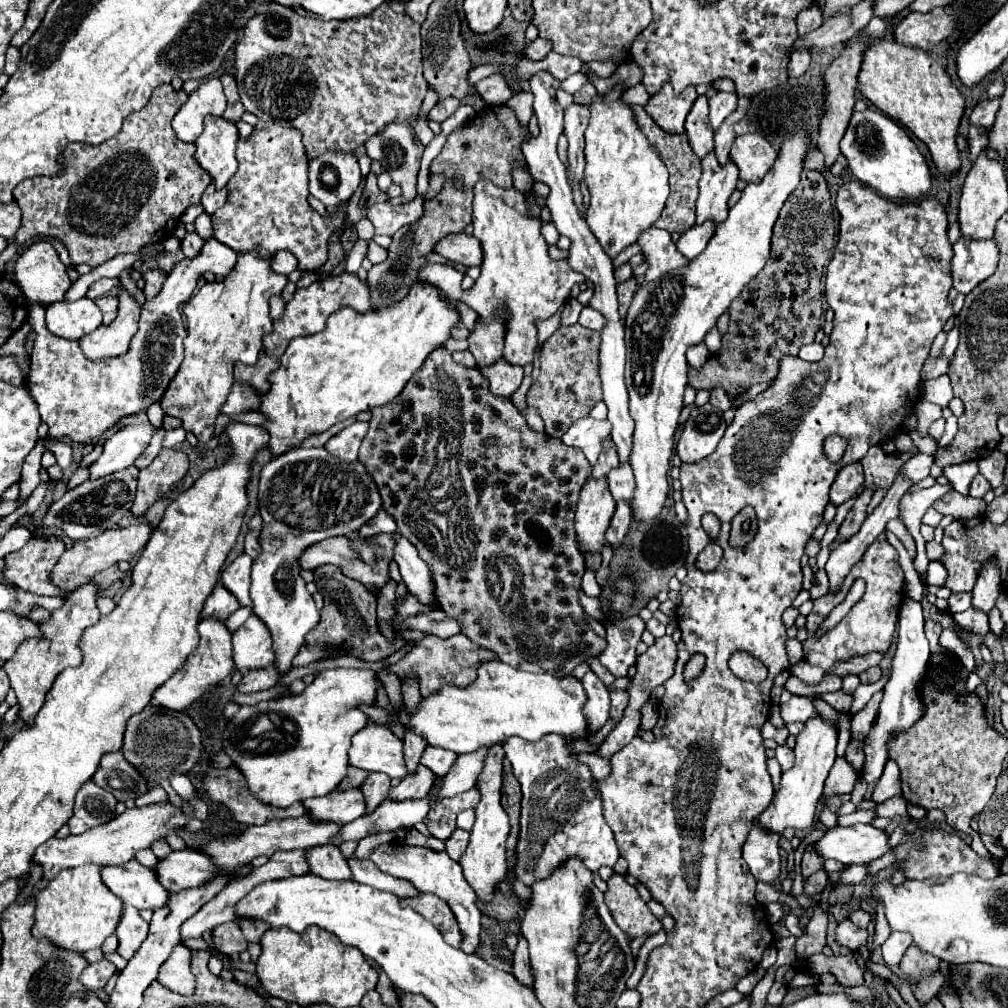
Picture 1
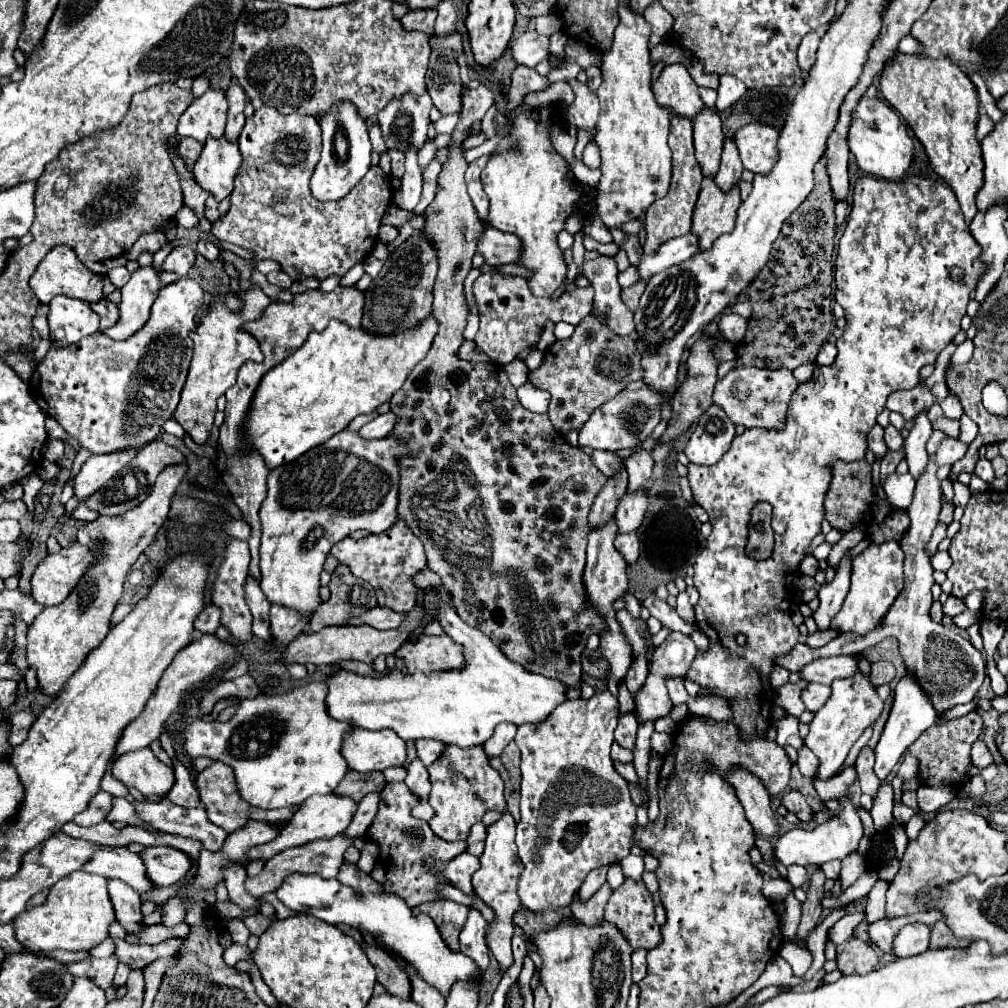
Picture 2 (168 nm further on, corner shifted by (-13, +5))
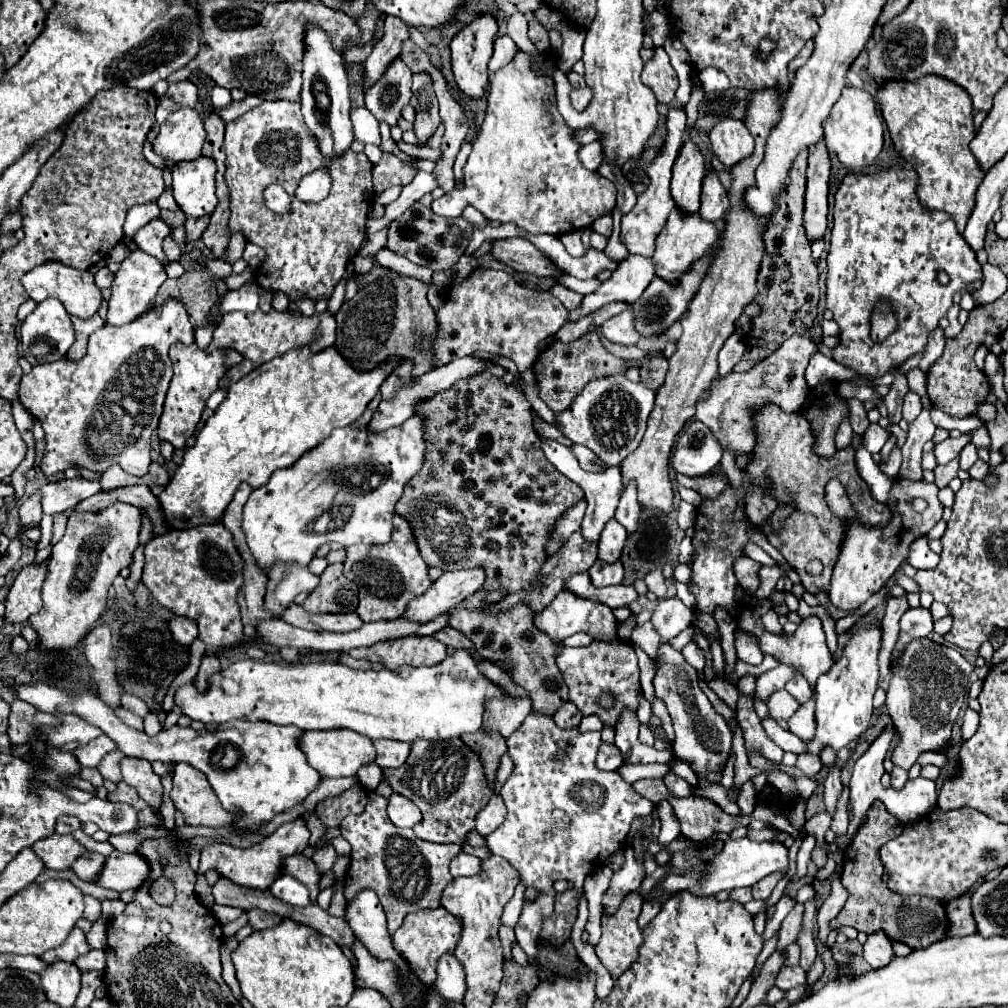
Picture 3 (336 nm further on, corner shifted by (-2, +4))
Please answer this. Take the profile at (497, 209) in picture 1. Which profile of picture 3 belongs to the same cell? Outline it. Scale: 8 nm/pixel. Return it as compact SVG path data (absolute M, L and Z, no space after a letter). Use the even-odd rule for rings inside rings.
M517 51L511 63L491 73L487 113L473 141L471 155L463 167L463 189L455 189L451 193L445 193L441 199L435 199L431 209L437 215L459 217L463 209L471 205L491 221L511 221L529 233L569 233L573 229L591 227L595 219L611 213L611 209L615 207L617 189L609 179L581 165L577 157L581 143L573 137L575 129L567 127L567 123L557 111L551 61L545 59L541 69L543 75L537 73L537 61L529 53Z

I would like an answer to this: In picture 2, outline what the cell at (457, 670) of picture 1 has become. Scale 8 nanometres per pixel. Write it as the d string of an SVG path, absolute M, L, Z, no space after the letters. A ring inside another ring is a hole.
M420 634L416 642L404 644L396 656L406 660L408 672L446 672L464 666L464 654L460 644L456 644L448 634L426 636Z

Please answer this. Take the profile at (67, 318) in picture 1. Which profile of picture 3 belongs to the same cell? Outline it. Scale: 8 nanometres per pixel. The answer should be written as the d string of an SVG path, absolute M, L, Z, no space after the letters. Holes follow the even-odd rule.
M47 299L43 303L37 305L37 309L33 313L29 313L25 317L25 321L21 323L21 355L31 363L31 365L39 365L39 363L51 363L61 359L67 349L71 347L71 343L75 341L75 333L71 327L71 319L67 315L67 311L63 311L63 305L57 299Z

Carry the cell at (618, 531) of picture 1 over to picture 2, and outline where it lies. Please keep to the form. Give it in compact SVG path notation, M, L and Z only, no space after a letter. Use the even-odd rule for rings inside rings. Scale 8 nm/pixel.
M632 530L628 534L618 534L614 546L622 552L622 556L626 558L626 562L632 564L638 558L638 548L640 548L640 540L638 540L636 530Z

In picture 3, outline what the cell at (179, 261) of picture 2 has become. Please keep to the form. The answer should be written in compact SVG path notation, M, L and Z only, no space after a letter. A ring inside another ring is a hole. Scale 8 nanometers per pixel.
M167 235L167 237L163 239L163 251L165 251L165 255L169 257L169 261L177 261L177 259L181 257L181 253L183 253L183 249L173 241L171 235Z

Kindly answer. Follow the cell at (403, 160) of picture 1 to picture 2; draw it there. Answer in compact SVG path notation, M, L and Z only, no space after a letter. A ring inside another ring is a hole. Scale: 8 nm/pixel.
M404 94L400 100L390 102L390 106L378 114L378 124L388 150L396 148L400 152L406 152L408 146L420 150L428 142L432 108L434 104L428 94L422 98Z

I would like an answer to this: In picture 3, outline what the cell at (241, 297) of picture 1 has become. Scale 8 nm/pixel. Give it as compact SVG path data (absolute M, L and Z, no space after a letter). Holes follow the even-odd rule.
M179 343L179 347L171 347L169 357L173 363L173 377L171 377L171 383L167 389L163 415L161 415L157 431L159 431L161 441L171 443L175 449L183 449L201 419L201 413L205 409L209 395L219 387L219 379L227 373L229 367L239 365L243 361L243 357L231 349L219 349L219 351L213 351L211 355L207 355L195 343L189 347L183 347L181 343Z

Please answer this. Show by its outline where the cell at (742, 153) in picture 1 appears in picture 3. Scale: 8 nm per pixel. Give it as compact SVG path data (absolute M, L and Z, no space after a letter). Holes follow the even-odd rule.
M723 119L709 131L709 141L713 153L725 167L739 163L753 151L753 137L747 127L737 119Z

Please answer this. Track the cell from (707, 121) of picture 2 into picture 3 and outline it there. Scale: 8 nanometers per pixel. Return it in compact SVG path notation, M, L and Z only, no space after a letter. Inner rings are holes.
M685 141L679 151L679 159L675 161L671 177L671 197L681 213L691 215L699 211L703 171L705 171L703 155L695 147L695 143Z

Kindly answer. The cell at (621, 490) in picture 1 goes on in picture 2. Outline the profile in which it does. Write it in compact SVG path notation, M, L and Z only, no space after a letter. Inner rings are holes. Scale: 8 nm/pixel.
M644 490L636 492L626 492L616 508L616 522L618 522L618 532L630 532L636 530L642 524L644 512L648 506L648 498Z

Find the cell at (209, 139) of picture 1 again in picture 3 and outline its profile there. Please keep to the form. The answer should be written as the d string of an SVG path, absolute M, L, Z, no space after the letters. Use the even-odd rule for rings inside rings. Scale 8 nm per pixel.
M199 157L191 163L173 165L173 197L185 217L199 219L217 207L215 163Z

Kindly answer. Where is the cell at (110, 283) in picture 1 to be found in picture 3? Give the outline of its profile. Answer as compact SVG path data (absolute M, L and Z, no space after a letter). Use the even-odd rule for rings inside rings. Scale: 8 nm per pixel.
M101 267L101 269L95 273L95 283L97 283L99 289L103 289L103 287L111 287L111 283L113 283L113 273L111 273L111 269Z

